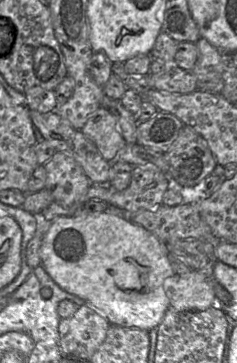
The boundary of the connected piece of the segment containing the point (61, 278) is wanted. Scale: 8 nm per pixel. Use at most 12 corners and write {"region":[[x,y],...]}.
{"region":[[105,211],[43,225],[42,266],[111,325],[146,331],[175,273]]}

